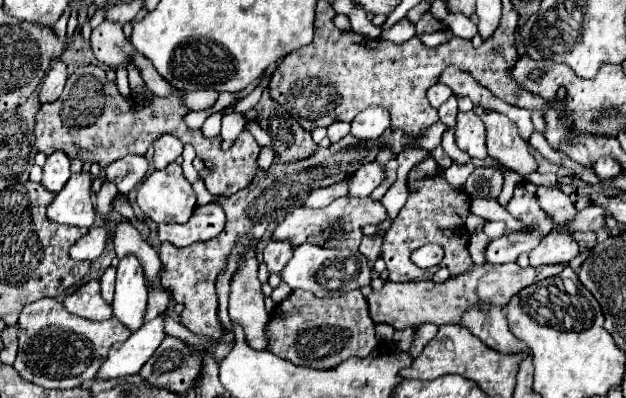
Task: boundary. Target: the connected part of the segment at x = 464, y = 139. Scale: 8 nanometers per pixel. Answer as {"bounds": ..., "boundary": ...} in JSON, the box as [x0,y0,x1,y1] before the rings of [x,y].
{"bounds":[456,113,490,157],"boundary":[[[458,113],[456,121],[456,143],[470,157],[490,157],[486,149],[486,129],[482,119],[474,113]]]}

